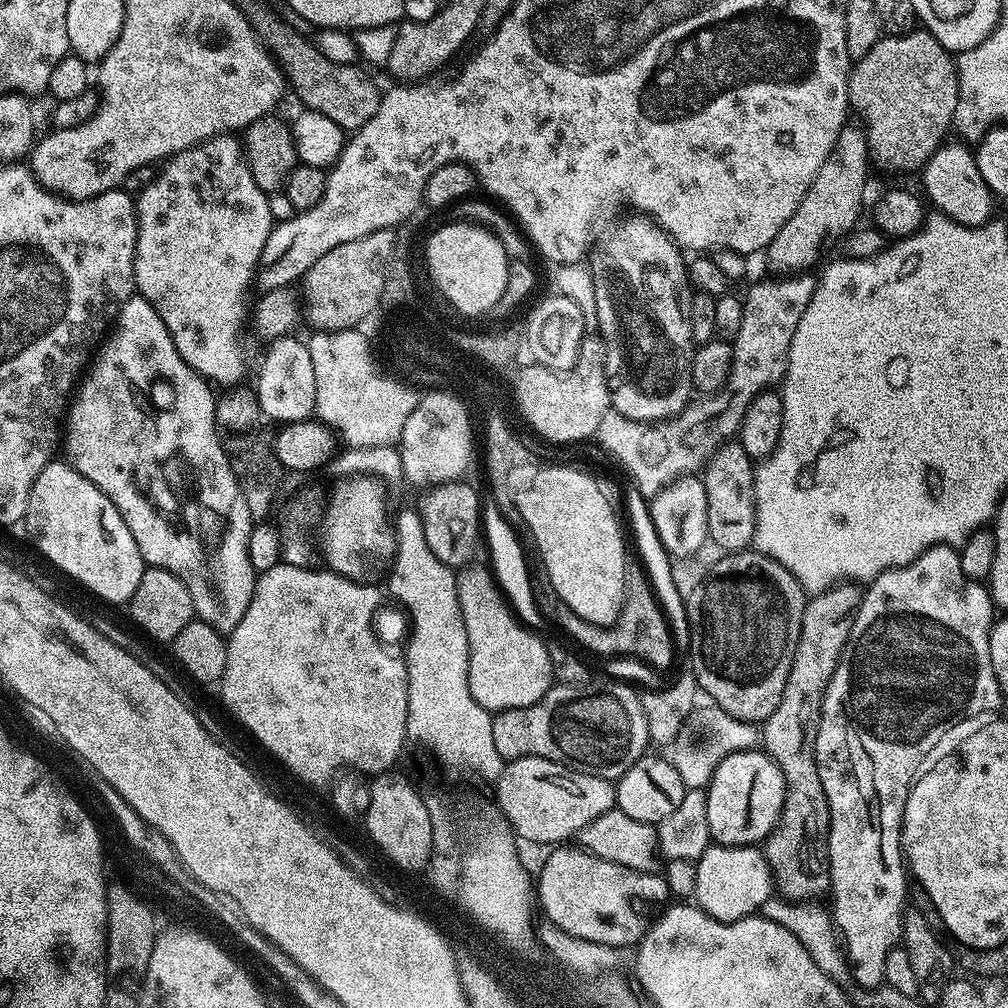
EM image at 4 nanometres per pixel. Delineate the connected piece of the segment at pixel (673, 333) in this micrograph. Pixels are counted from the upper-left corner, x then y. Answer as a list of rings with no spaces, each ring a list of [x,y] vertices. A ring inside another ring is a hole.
[[[646,218],[636,219],[640,220],[630,221],[620,232],[620,240],[628,248],[608,248],[604,253],[591,253],[590,275],[596,295],[596,324],[600,327],[597,329],[608,347],[606,367],[611,373],[611,411],[651,424],[679,416],[693,399],[691,370],[694,345],[686,296],[684,300],[684,288],[689,287],[685,257],[658,224]]]

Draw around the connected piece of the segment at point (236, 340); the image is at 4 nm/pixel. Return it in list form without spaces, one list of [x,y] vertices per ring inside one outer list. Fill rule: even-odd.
[[[235,135],[216,136],[213,140],[202,142],[197,148],[171,157],[159,169],[160,177],[152,180],[140,196],[135,197],[136,202],[136,253],[134,254],[134,278],[136,279],[136,292],[158,310],[158,318],[166,322],[166,330],[170,330],[174,346],[178,354],[190,367],[213,385],[236,384],[244,376],[244,348],[240,345],[240,335],[244,332],[244,319],[250,316],[250,300],[248,304],[248,291],[254,288],[254,277],[260,266],[260,255],[266,246],[266,238],[272,233],[274,221],[268,205],[268,193],[260,189],[244,161],[244,149],[241,141]]]

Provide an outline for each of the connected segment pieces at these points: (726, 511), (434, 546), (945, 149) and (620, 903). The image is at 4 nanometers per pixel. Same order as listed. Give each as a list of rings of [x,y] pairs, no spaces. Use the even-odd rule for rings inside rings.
[[[729,442],[708,461],[702,472],[706,490],[708,538],[724,554],[745,551],[756,534],[756,486],[750,475],[750,464],[739,442]]]
[[[464,483],[439,484],[429,489],[423,495],[424,505],[418,508],[430,550],[438,554],[438,562],[453,570],[463,570],[475,561],[476,543],[482,540],[482,500]]]
[[[959,143],[941,144],[940,149],[928,159],[922,169],[925,192],[923,195],[931,207],[932,204],[936,207],[933,209],[939,215],[949,216],[951,220],[967,228],[980,228],[993,219],[992,211],[995,210],[998,200],[992,195],[990,186],[986,186],[982,174],[978,174],[975,151],[967,143]]]
[[[572,846],[553,847],[540,868],[538,904],[544,907],[545,917],[586,942],[602,942],[617,950],[624,950],[627,944],[639,945],[654,917],[669,903],[665,877],[606,862],[579,846],[568,847]]]

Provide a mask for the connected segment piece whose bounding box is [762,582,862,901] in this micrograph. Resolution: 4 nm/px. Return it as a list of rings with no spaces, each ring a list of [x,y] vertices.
[[[837,582],[825,592],[817,592],[804,605],[802,630],[798,634],[798,646],[794,650],[794,662],[790,666],[790,678],[786,678],[786,690],[782,690],[782,702],[778,710],[762,724],[762,748],[775,760],[784,775],[784,805],[780,821],[768,836],[762,851],[767,857],[775,887],[791,900],[820,898],[830,888],[828,873],[828,803],[822,790],[822,778],[818,778],[816,765],[816,731],[820,721],[820,701],[840,661],[840,651],[850,638],[856,612],[860,608],[862,588],[856,582]]]

